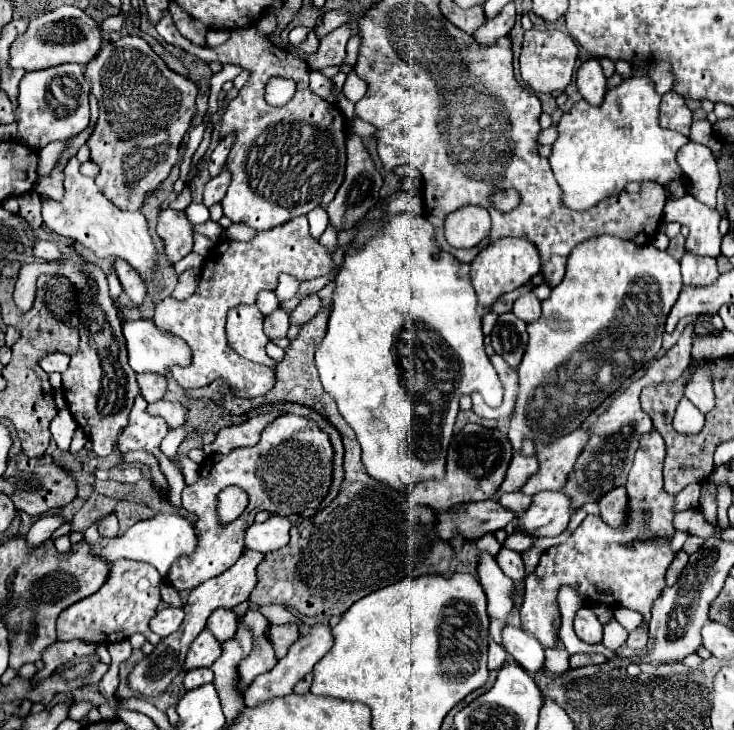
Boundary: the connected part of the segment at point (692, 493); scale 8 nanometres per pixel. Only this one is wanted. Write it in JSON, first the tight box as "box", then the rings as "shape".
{"box":[675,483,700,512],"shape":[[[692,483],[678,493],[675,498],[675,511],[681,512],[692,507],[695,509],[699,504],[700,489],[699,483]]]}

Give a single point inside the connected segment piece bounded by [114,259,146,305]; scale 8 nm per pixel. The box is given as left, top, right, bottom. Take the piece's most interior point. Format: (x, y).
(131, 283)

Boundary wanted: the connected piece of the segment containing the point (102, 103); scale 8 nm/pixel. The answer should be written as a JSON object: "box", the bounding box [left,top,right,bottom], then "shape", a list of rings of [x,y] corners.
{"box":[86,35,198,211],"shape":[[[124,35],[118,41],[110,41],[106,47],[102,47],[96,59],[86,65],[86,79],[90,81],[92,93],[100,107],[96,131],[86,143],[90,147],[90,159],[100,165],[96,185],[100,187],[102,195],[120,209],[138,211],[144,195],[152,193],[170,175],[172,167],[180,159],[178,147],[196,113],[198,87],[188,77],[170,71],[166,63],[152,51],[152,47],[136,35]]]}

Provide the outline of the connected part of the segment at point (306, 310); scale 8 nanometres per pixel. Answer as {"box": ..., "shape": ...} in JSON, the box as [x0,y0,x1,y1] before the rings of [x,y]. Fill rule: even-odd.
{"box":[290,295,322,327],"shape":[[[318,295],[306,297],[306,299],[290,313],[290,325],[302,327],[302,325],[308,323],[320,309],[322,309],[322,301],[318,299]]]}

